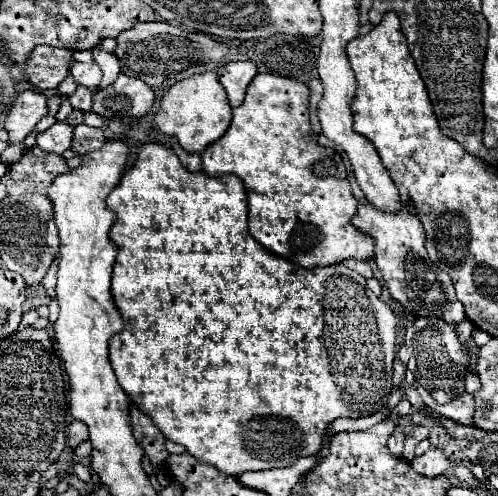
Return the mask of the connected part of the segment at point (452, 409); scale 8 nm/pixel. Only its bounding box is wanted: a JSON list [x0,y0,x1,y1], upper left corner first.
[415,381,475,426]

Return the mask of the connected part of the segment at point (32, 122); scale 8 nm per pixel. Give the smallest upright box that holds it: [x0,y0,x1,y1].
[5,90,47,144]

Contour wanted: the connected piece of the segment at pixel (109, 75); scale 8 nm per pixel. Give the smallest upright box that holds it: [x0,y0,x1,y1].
[93,50,121,90]

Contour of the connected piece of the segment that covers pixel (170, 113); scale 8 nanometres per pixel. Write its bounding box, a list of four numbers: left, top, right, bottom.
[155,72,231,152]

